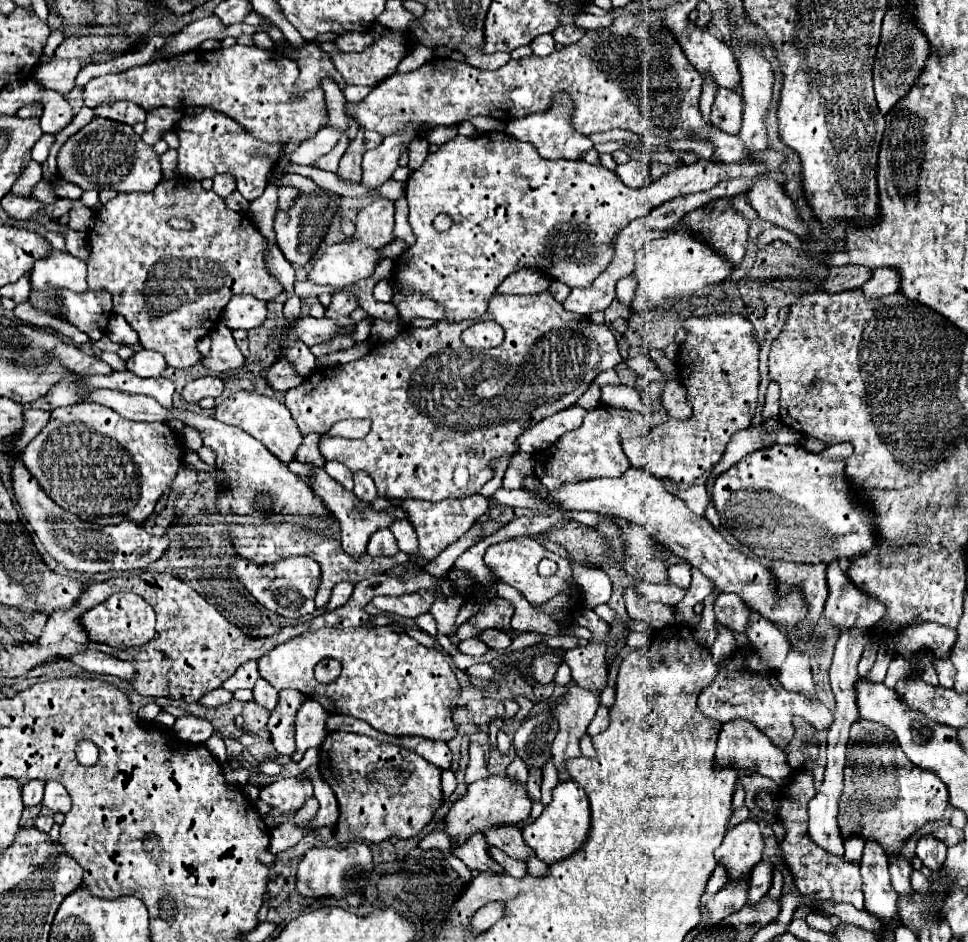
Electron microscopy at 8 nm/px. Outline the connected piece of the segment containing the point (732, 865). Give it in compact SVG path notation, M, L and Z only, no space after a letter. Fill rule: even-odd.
M751 814L745 822L731 828L721 846L715 850L717 862L723 862L729 868L731 878L741 878L751 872L751 868L761 860L763 838L759 832L759 822Z

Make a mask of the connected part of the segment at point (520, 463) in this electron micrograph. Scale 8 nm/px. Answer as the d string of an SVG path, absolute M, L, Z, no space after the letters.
M523 454L523 456L513 456L511 466L505 472L503 478L503 488L521 488L521 480L525 476L533 474L533 456Z

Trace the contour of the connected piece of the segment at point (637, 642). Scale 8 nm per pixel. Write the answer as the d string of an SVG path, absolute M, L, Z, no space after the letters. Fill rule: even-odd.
M631 630L625 638L625 644L631 646L631 648L641 648L641 646L647 646L649 642L649 634L647 632L639 632L639 630Z

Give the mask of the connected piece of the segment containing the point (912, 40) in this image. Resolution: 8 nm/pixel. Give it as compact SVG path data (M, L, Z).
M889 2L887 14L883 18L881 42L879 42L875 66L873 66L873 86L875 86L875 98L881 114L887 114L895 106L899 96L907 92L907 88L911 86L911 80L915 80L915 76L919 76L919 70L923 70L925 58L929 54L929 44L927 40L923 40L923 36L919 36L919 32L915 32L913 22L907 20L907 16L895 16L895 12L901 12L901 8Z

